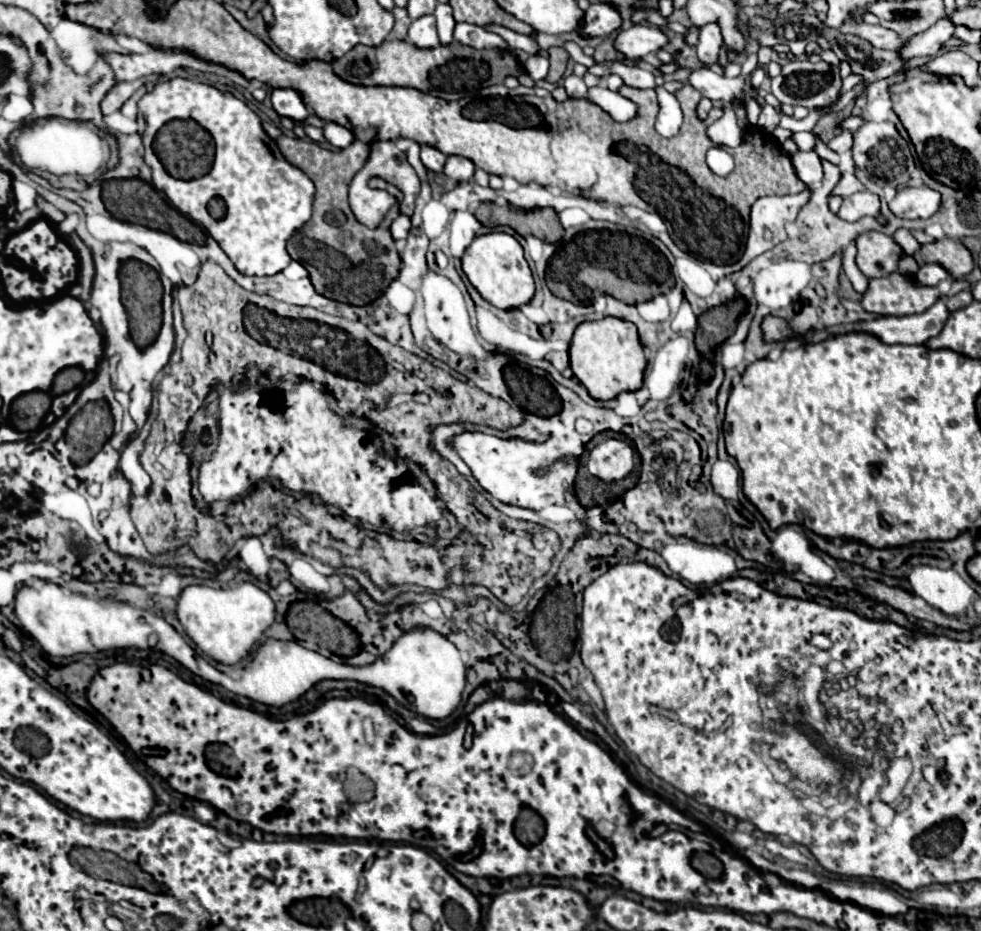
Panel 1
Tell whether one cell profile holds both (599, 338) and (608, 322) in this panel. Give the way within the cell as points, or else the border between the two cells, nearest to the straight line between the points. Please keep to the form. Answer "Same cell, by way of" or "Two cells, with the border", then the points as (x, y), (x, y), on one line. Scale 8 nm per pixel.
Same cell, by way of (602, 330)

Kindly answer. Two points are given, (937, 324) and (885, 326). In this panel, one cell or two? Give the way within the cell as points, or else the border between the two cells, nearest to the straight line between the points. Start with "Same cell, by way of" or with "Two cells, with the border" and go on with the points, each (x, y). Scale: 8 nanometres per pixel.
Same cell, by way of (935, 317)

